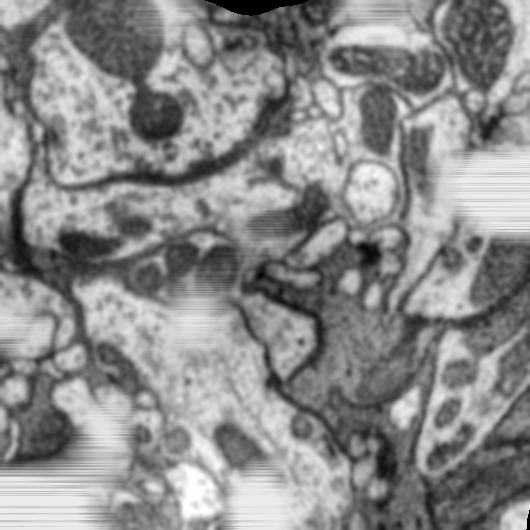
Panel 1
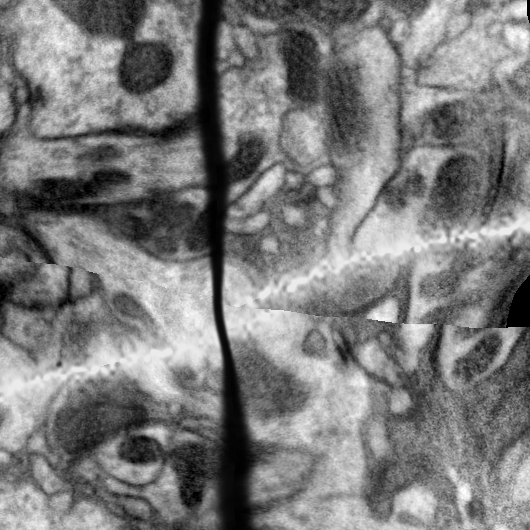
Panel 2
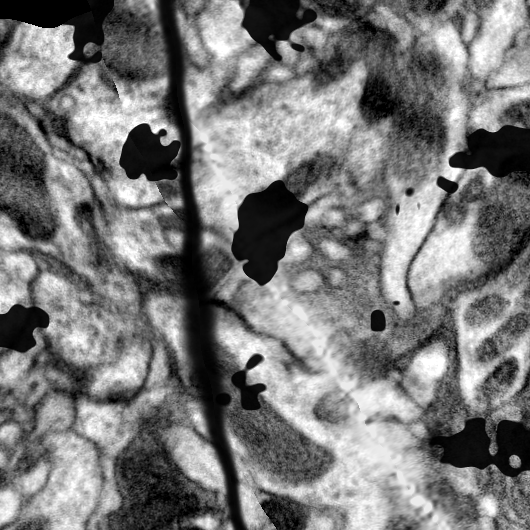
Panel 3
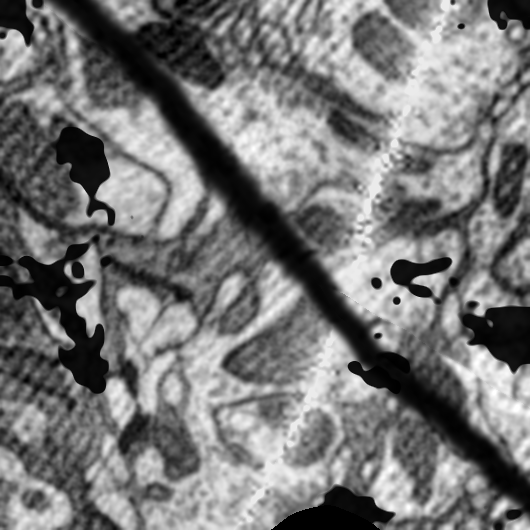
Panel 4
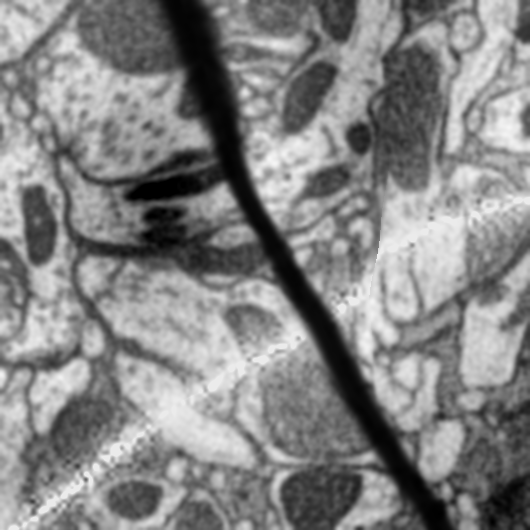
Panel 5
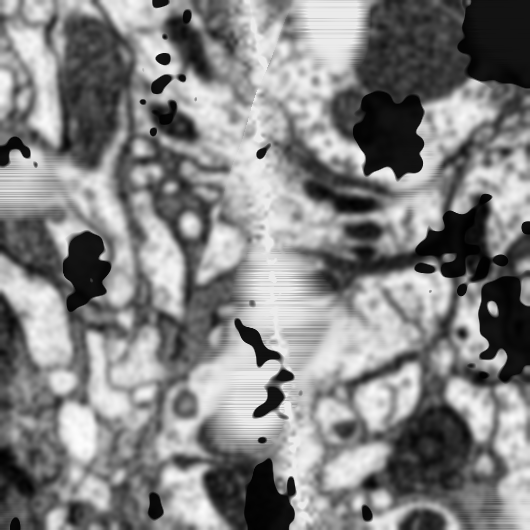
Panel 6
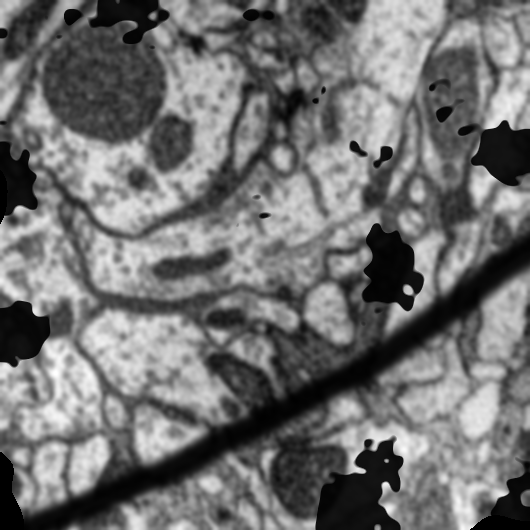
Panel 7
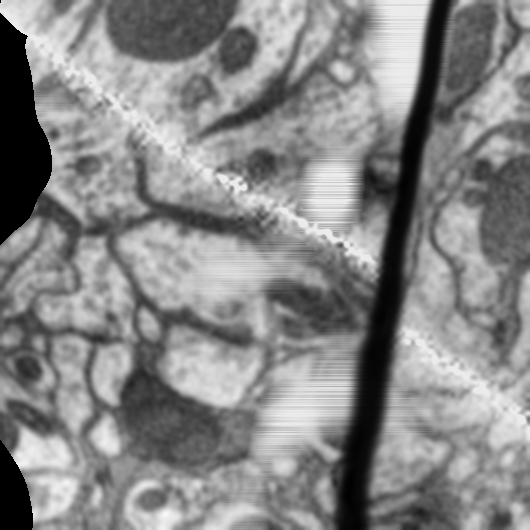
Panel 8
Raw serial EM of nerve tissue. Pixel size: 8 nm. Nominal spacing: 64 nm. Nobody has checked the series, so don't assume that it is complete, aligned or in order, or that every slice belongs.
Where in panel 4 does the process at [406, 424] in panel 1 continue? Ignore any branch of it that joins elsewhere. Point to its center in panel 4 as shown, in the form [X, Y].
[141, 311]

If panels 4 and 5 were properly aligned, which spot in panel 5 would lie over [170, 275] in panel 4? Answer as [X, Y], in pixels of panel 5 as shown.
[391, 344]

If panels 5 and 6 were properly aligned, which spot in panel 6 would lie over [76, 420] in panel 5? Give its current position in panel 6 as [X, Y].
[451, 432]

